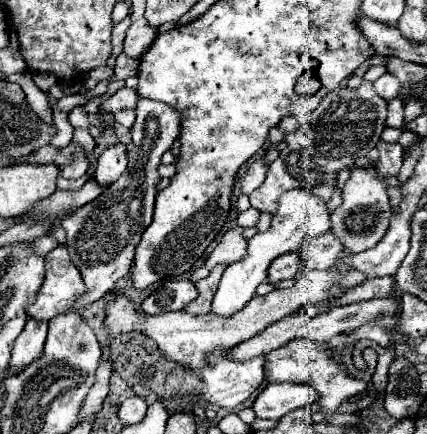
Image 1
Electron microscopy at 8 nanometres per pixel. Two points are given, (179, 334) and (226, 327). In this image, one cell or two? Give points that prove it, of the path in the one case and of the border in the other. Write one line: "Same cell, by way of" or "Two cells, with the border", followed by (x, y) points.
Same cell, by way of (214, 336)

